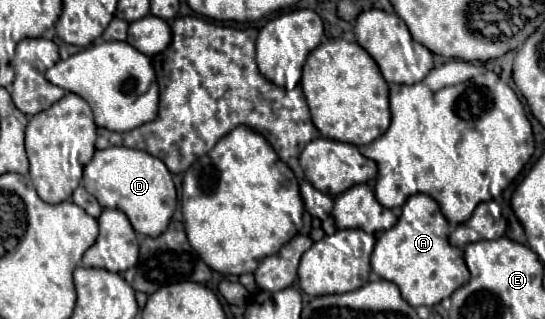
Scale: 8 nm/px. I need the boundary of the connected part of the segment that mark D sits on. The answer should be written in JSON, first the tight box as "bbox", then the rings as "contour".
{"bbox":[83,148,177,236],"contour":[[[105,148],[95,150],[95,156],[83,170],[83,182],[87,192],[91,192],[103,208],[115,208],[127,214],[133,230],[143,236],[163,234],[177,206],[175,184],[167,166],[147,152],[133,148]]]}

